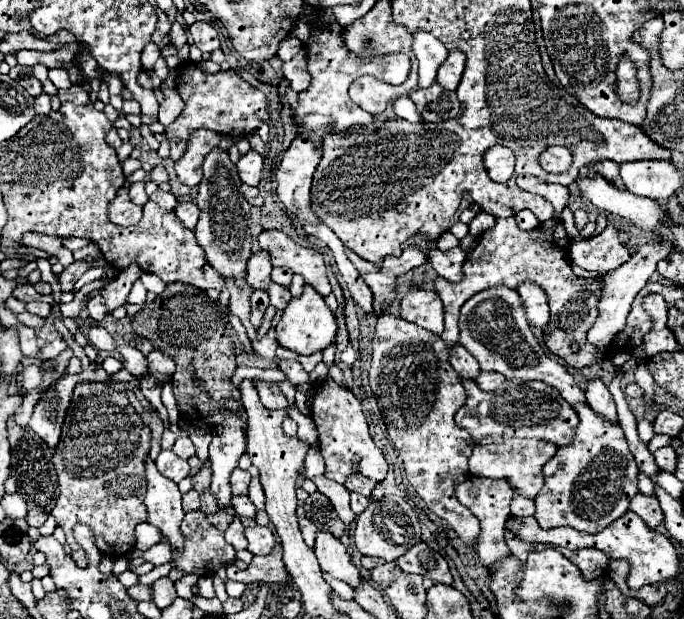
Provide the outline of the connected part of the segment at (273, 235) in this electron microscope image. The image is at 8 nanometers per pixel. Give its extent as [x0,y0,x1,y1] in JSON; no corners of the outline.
[258,229,332,297]

